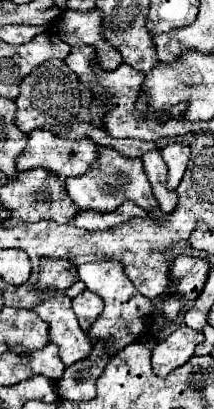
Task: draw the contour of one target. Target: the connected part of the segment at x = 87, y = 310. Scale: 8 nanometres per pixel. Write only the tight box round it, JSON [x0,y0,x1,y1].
[72,291,104,333]

